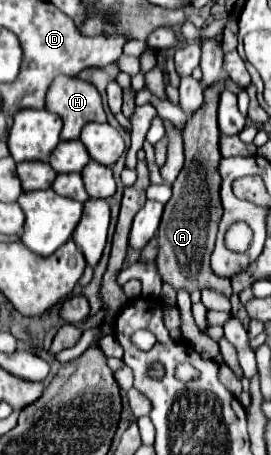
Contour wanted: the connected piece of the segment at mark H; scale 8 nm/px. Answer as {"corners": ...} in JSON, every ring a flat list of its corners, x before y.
{"corners":[[57,76,47,90,45,108,61,116,61,140,79,138,83,126,89,122,105,122,105,110,97,88,81,78]]}

